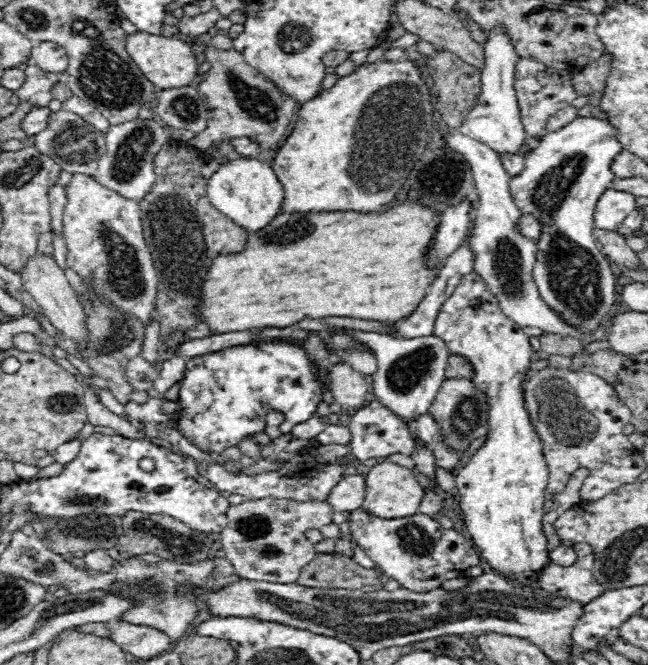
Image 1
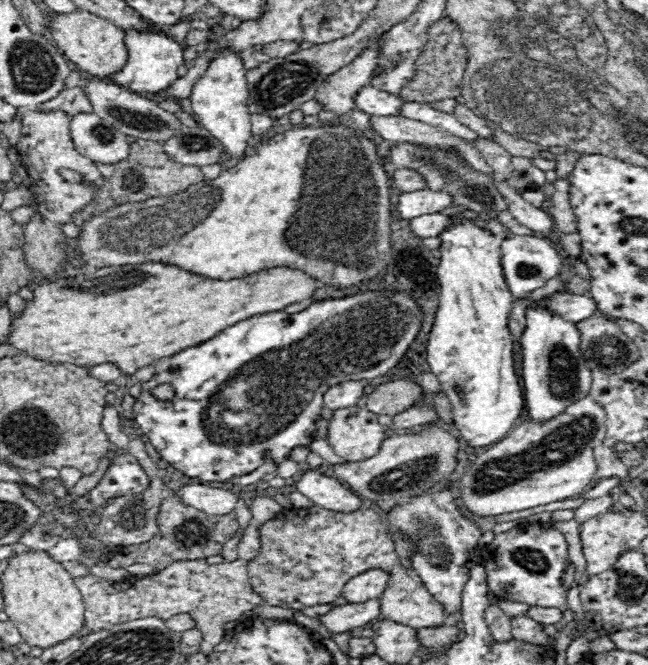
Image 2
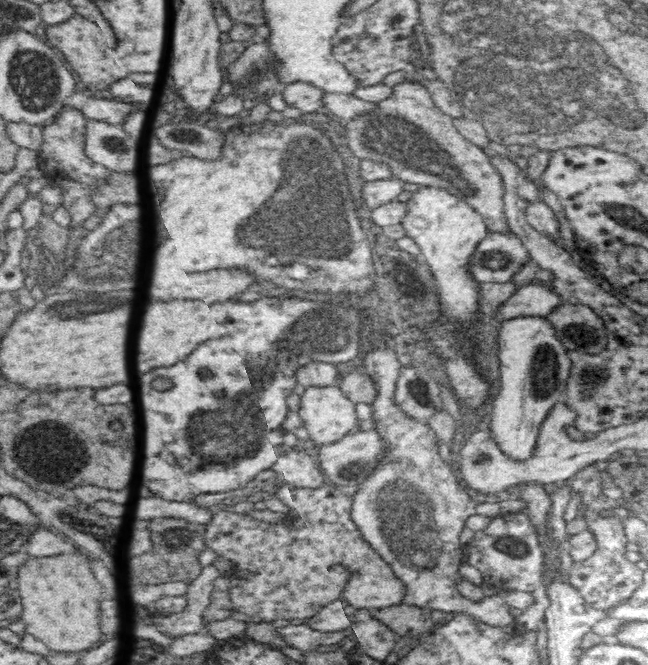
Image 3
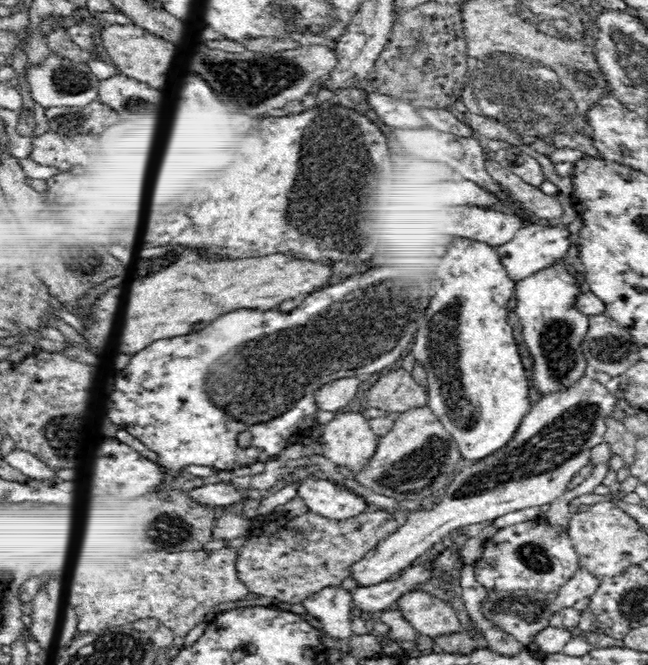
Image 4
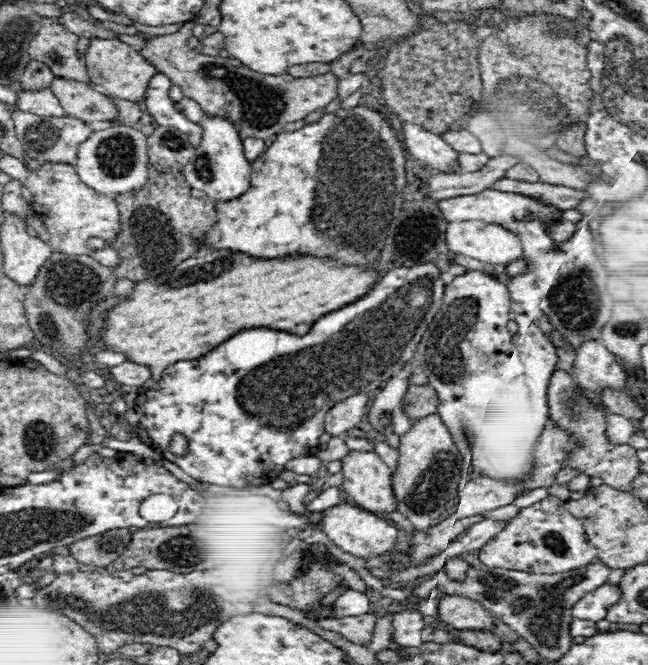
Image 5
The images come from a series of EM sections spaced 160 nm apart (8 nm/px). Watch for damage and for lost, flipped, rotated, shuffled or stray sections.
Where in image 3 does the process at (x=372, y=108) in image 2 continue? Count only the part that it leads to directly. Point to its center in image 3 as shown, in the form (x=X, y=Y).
(x=306, y=2)

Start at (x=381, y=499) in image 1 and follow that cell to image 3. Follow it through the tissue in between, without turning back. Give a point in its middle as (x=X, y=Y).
(x=327, y=416)

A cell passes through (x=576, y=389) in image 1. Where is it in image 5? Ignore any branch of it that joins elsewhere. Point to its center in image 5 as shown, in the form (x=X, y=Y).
(x=617, y=465)

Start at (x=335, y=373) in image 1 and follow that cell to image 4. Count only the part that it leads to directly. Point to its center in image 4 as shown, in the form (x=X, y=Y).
(x=333, y=397)

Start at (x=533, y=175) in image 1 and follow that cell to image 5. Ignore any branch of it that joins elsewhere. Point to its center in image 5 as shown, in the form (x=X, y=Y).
(x=568, y=283)

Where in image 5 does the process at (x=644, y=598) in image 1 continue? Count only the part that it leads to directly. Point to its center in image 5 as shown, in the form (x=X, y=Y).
(x=593, y=606)

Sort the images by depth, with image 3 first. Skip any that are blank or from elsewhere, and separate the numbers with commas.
3, 2, 4, 5, 1

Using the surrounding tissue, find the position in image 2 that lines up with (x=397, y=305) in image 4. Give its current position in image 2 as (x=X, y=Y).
(x=408, y=307)

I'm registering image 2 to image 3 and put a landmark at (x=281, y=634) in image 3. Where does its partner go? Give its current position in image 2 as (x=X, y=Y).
(x=293, y=622)

